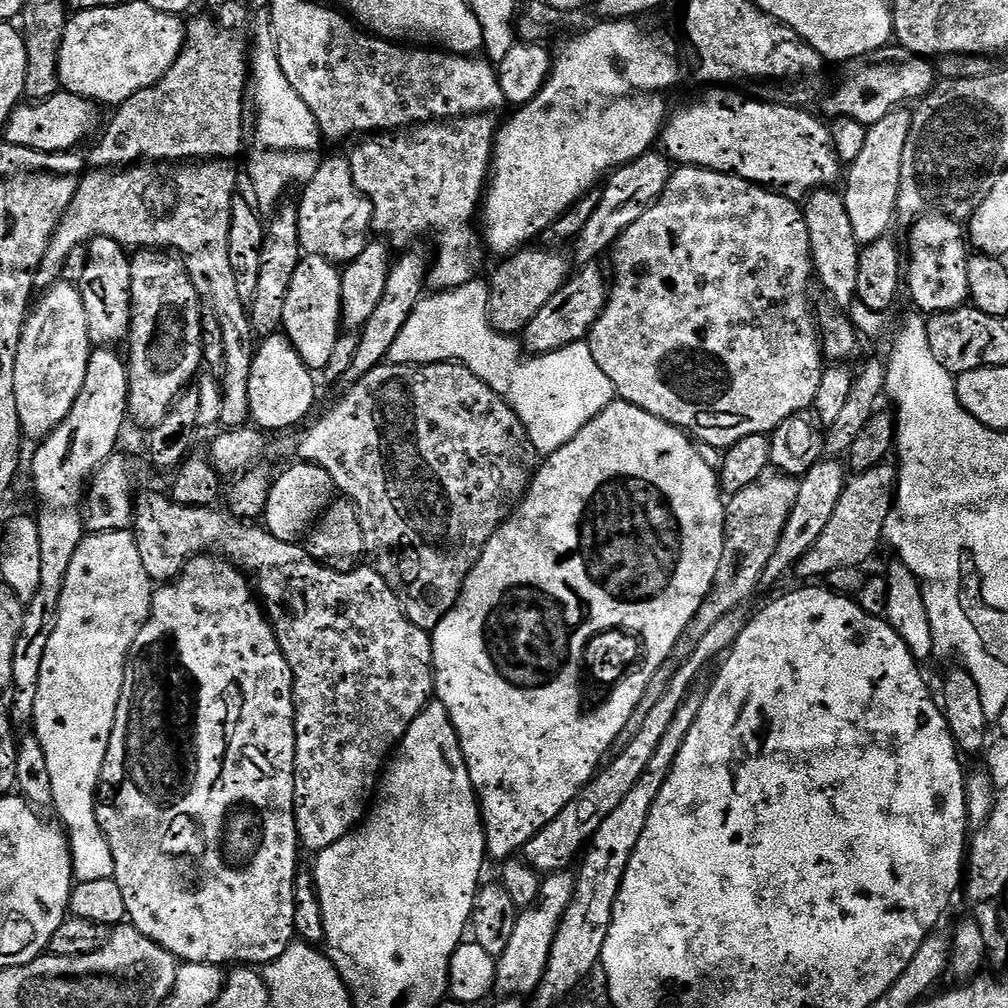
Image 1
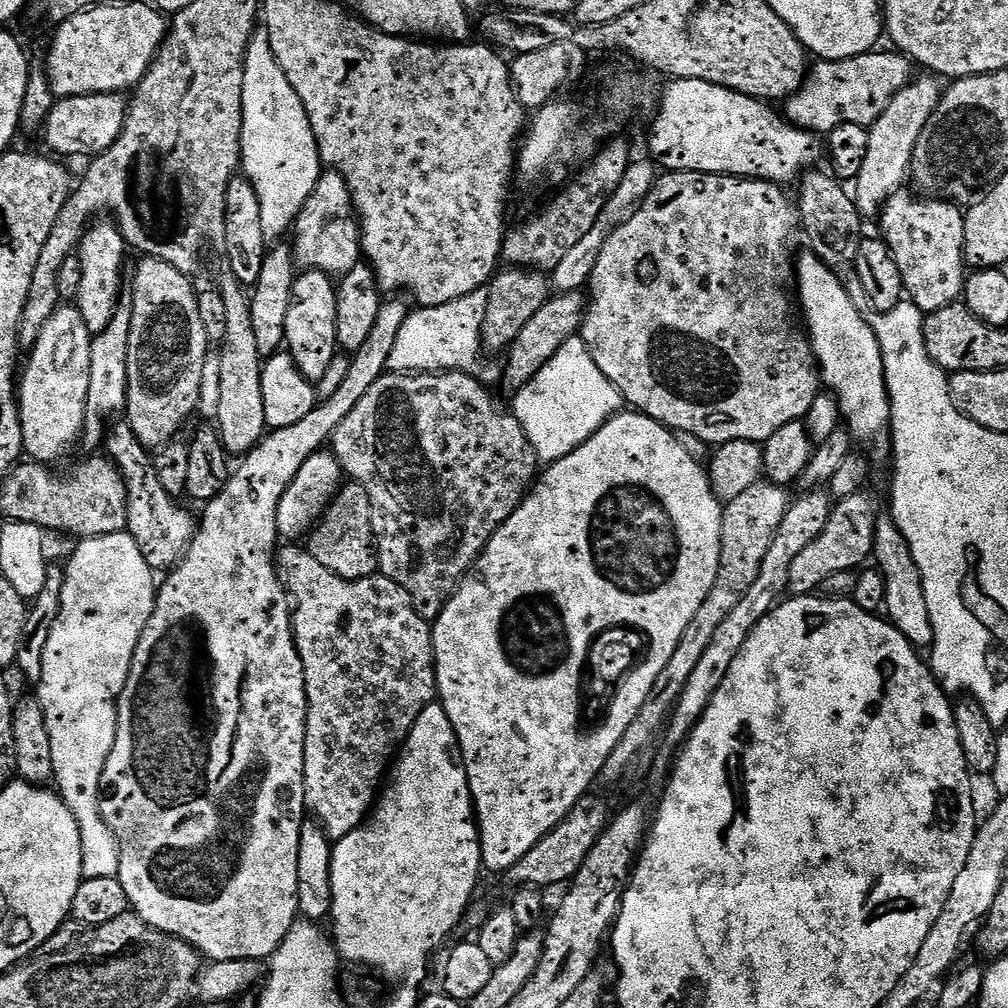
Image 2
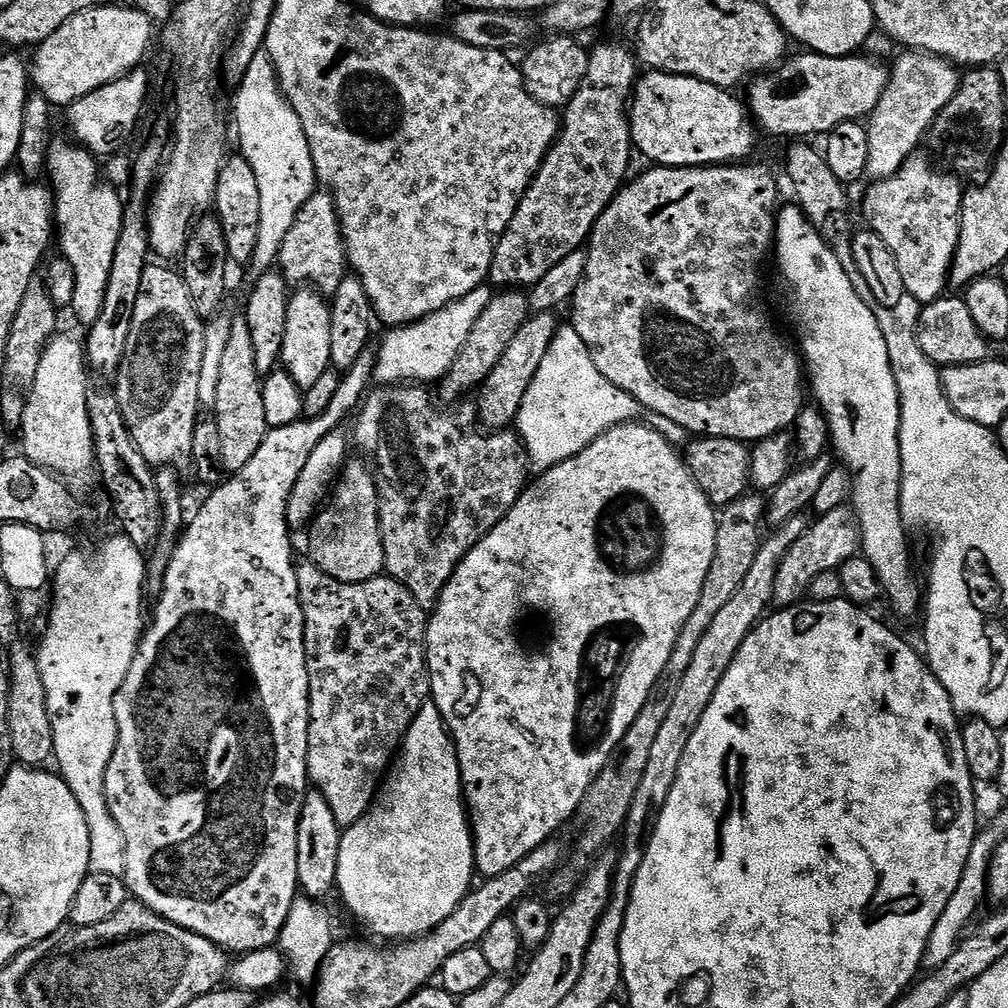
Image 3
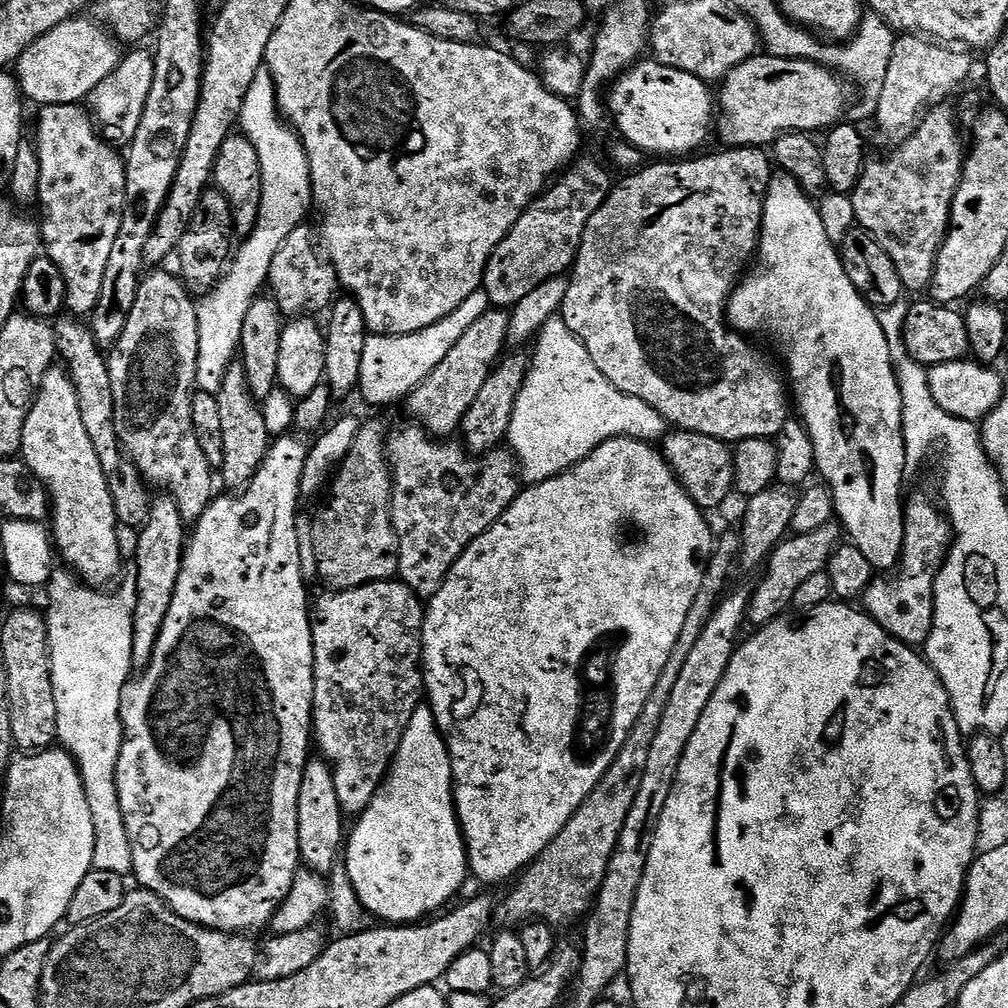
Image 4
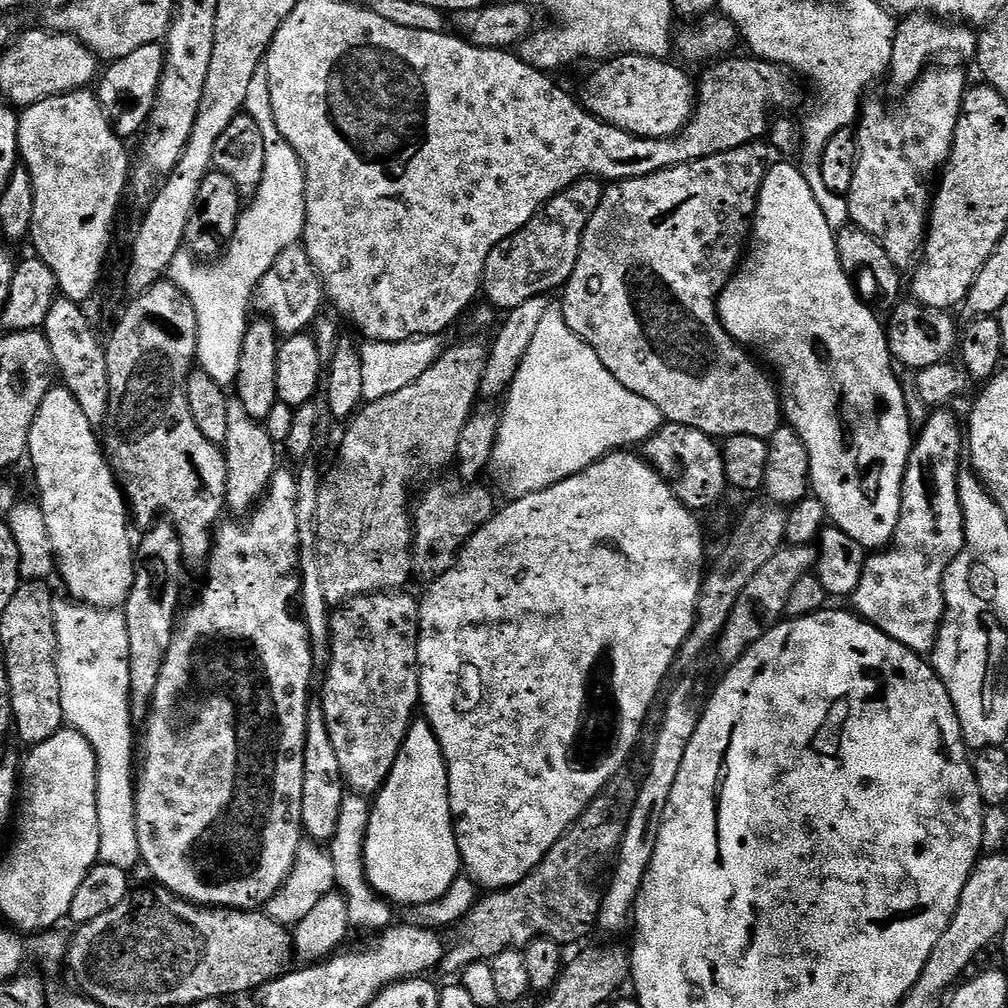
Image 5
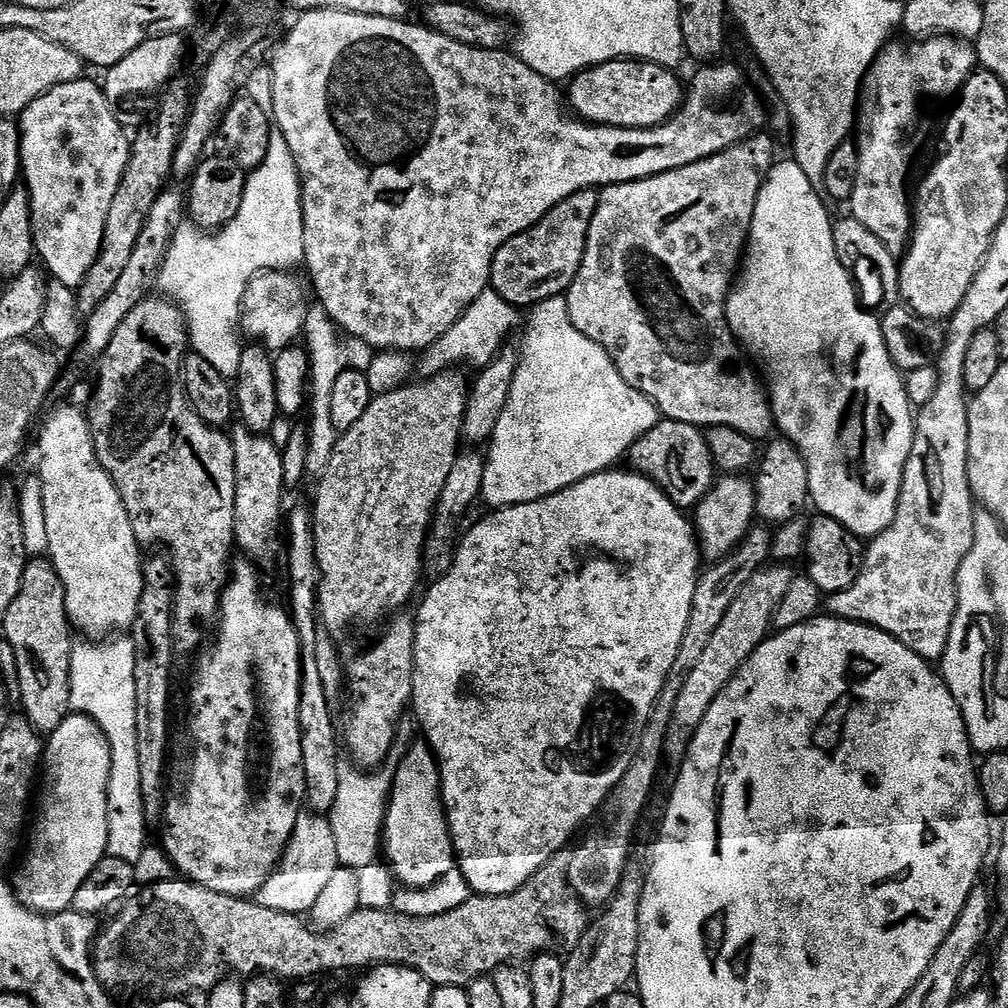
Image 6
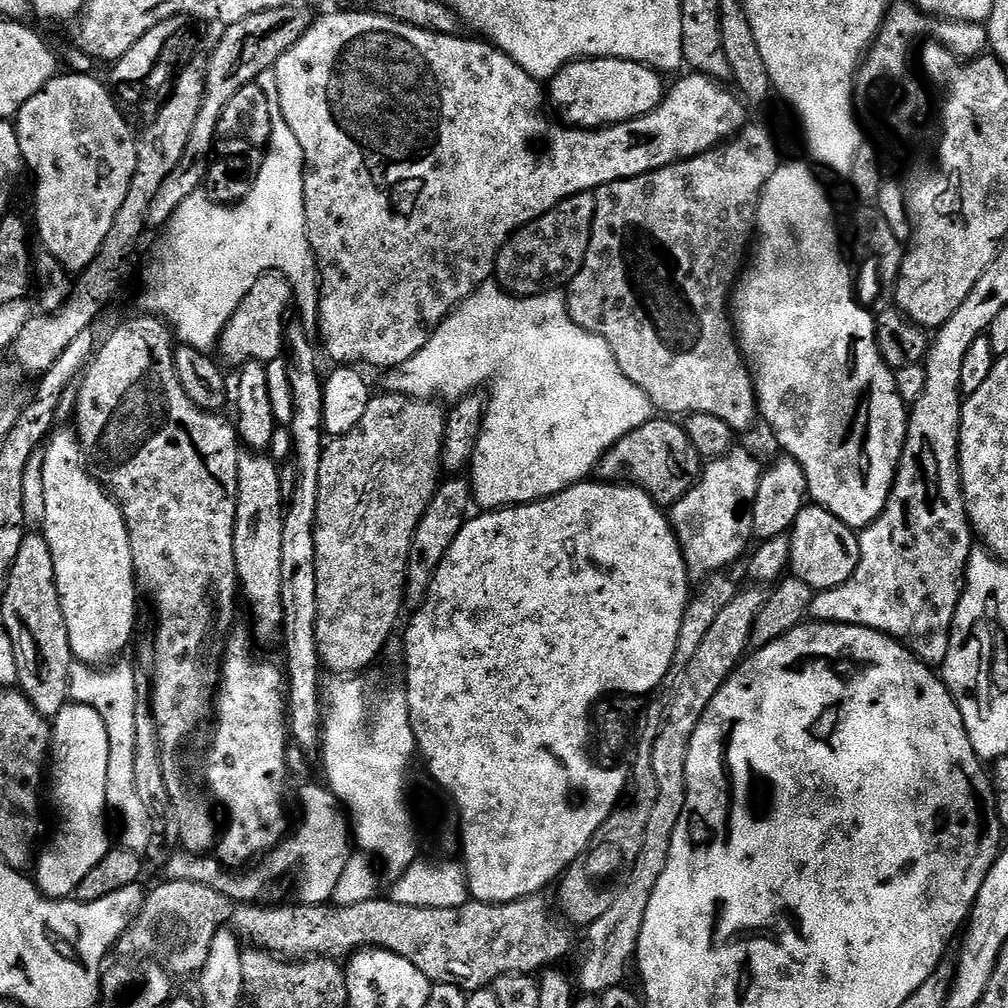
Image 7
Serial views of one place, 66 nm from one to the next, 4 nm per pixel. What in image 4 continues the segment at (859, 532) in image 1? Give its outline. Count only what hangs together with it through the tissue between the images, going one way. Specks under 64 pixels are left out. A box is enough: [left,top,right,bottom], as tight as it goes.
[747,522,842,626]

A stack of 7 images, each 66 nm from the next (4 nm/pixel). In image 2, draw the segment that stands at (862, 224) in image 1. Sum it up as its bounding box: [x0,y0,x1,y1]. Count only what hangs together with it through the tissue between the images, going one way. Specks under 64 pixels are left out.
[854,74,941,217]

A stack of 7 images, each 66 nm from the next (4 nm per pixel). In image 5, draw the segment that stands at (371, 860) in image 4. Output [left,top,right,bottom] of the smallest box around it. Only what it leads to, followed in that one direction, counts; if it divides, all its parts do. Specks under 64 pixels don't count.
[364,718,461,906]

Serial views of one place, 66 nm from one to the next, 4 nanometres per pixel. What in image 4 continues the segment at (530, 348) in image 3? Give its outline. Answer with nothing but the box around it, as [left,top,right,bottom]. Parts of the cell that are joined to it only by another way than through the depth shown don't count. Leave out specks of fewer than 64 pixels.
[462,350,528,456]

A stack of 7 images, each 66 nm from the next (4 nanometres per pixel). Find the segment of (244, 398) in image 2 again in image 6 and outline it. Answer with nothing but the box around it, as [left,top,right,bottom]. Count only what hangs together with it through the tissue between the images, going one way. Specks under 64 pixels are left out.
[230,426,286,562]

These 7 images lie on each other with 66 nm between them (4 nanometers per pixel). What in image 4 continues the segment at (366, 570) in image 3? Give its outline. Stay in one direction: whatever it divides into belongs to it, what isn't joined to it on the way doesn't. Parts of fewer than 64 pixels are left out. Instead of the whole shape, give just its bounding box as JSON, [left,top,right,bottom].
[313,421,400,590]

